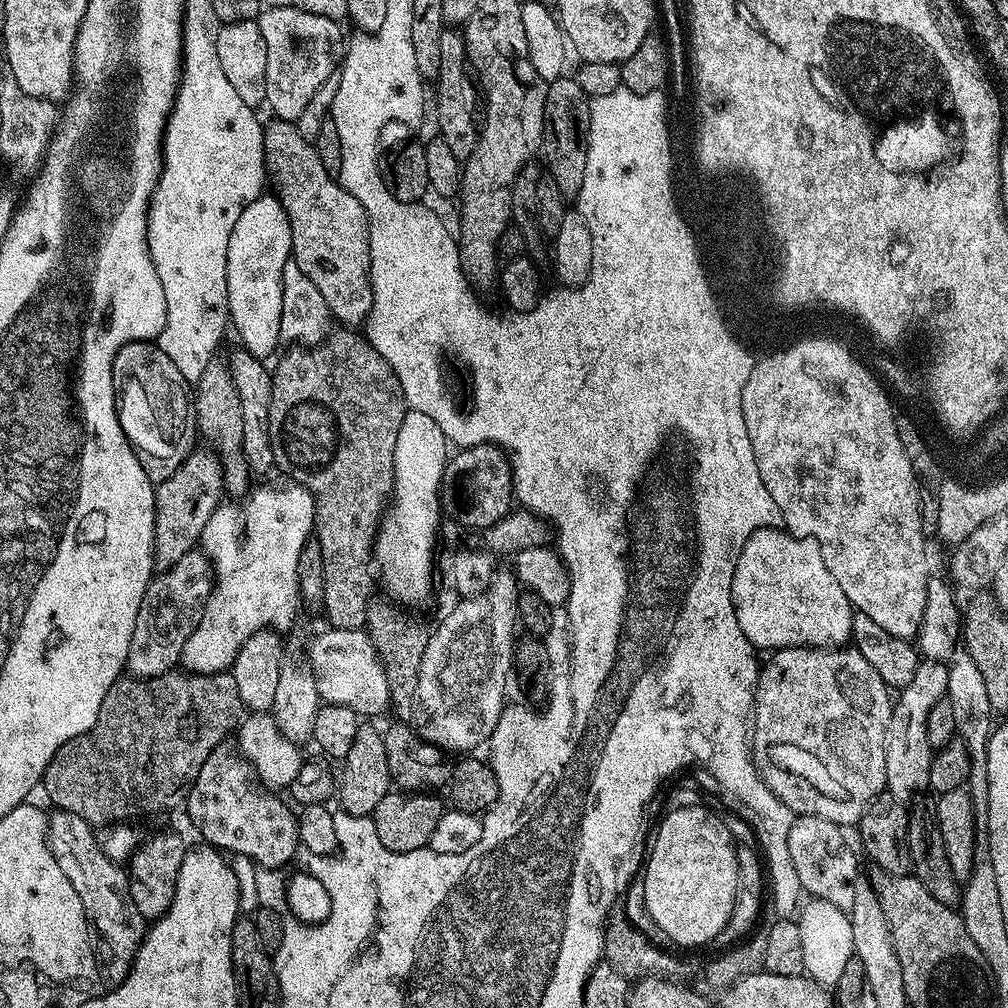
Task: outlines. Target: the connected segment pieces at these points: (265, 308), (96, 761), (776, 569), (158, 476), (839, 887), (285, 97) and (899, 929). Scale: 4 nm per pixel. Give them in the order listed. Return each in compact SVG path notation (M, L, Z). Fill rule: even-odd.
M270 192L261 193L261 196L256 198L254 202L250 202L249 206L243 210L241 217L238 218L234 224L233 230L230 232L230 241L227 246L227 300L229 319L233 329L236 328L239 336L245 344L242 344L243 349L247 352L254 354L255 357L266 360L269 355L281 345L280 339L280 318L282 312L282 294L283 294L283 271L288 259L291 259L293 246L293 235L290 232L289 216L285 212L285 208L277 197Z
M173 670L147 678L121 675L114 686L106 690L96 724L78 734L78 738L70 738L70 742L55 752L44 771L42 789L53 807L72 811L93 826L115 826L135 821L135 816L144 816L147 812L164 812L175 804L185 803L185 789L206 762L208 749L218 742L216 732L221 732L221 737L231 737L234 726L239 725L241 719L238 682L234 682L231 671L198 674Z
M759 528L736 559L731 592L738 626L758 650L773 652L782 648L843 647L851 639L854 609L842 586L827 570L816 539L798 539L778 528Z
M135 340L117 350L112 378L119 388L118 411L126 438L137 453L149 456L143 465L153 485L166 482L197 443L198 429L189 385L178 374L178 366L147 340Z
M797 816L790 828L790 858L794 861L794 870L798 870L800 887L807 895L808 892L812 895L809 897L851 913L860 872L856 869L857 849L848 845L844 832L841 825L829 820L817 816Z
M265 7L258 17L258 23L262 30L262 38L266 42L266 104L272 107L272 116L277 120L296 121L302 114L302 110L306 110L306 106L310 102L310 98L314 98L314 93L318 91L318 86L322 86L322 82L326 82L326 78L330 78L330 74L337 71L338 65L341 63L342 57L346 51L346 36L340 33L341 25L335 20L319 16L318 14L310 14L306 10L298 10L297 8L269 8Z
M879 870L873 873L870 884L882 906L882 914L886 914L886 926L900 959L904 993L908 1000L912 997L912 980L916 980L916 992L920 992L920 984L928 980L924 972L932 972L936 960L944 960L944 956L976 956L978 946L967 936L963 918L955 907L938 902L938 898L934 898L915 875L885 876Z

